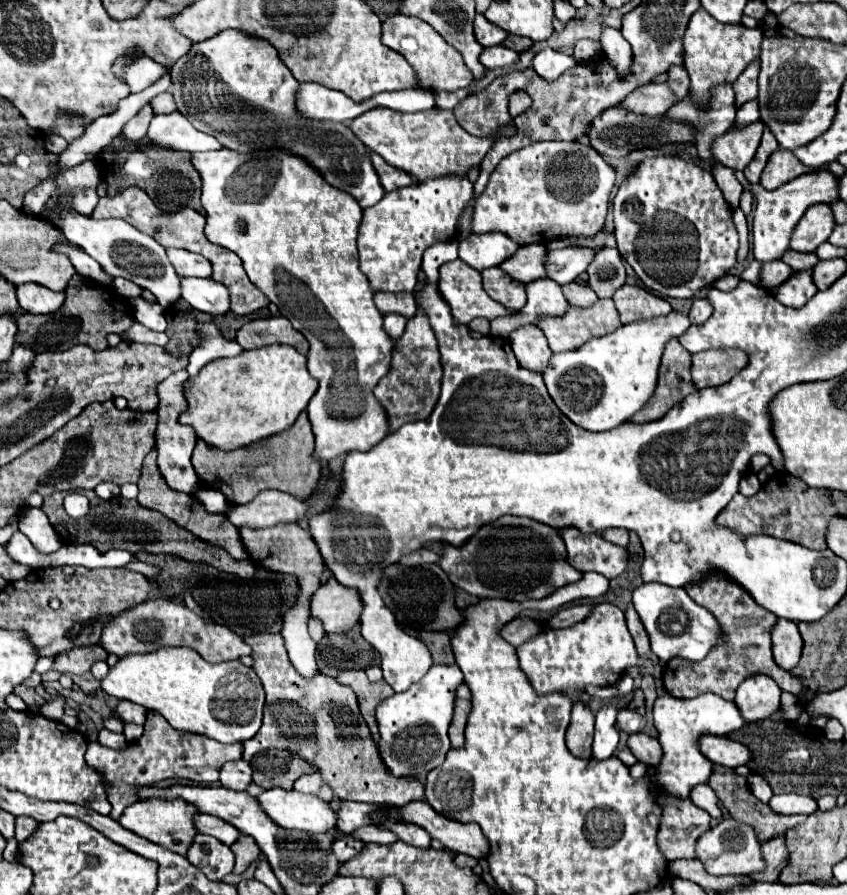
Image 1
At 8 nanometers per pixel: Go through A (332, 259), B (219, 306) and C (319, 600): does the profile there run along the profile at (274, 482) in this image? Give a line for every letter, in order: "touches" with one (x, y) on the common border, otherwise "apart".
A: touches (314, 438)
B: apart
C: apart

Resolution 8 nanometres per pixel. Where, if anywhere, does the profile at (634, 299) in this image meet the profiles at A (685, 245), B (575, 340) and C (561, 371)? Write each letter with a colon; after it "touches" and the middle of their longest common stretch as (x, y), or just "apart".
A: touches (653, 292)
B: touches (617, 310)
C: touches (648, 318)

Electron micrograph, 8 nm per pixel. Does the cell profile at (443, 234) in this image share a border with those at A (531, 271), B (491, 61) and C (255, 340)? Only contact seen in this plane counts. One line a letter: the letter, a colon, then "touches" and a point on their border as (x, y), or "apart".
A: apart
B: apart
C: apart

